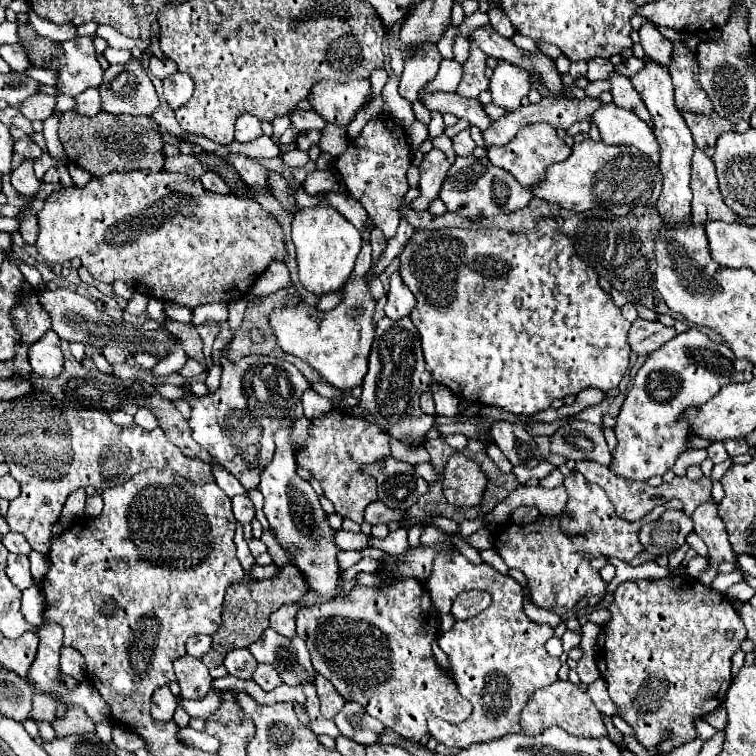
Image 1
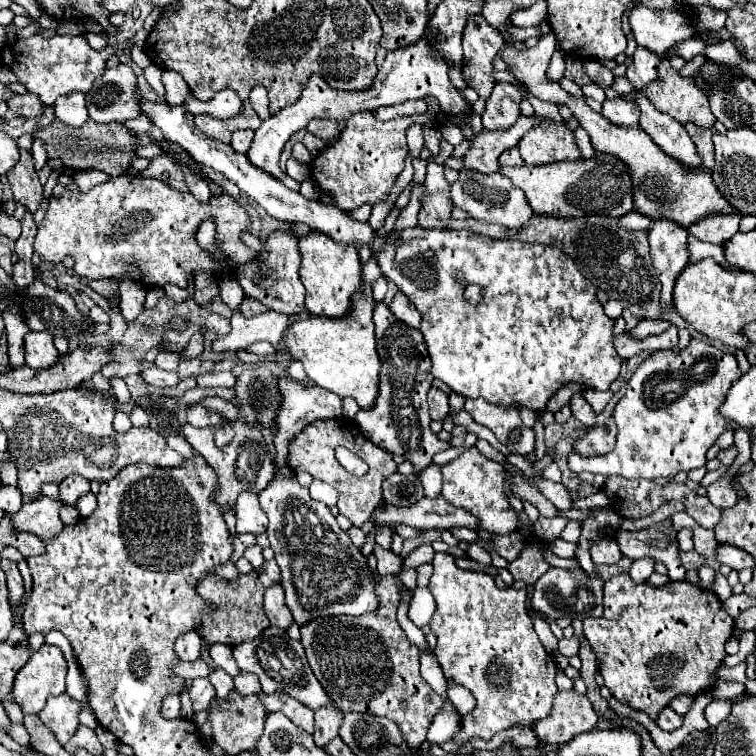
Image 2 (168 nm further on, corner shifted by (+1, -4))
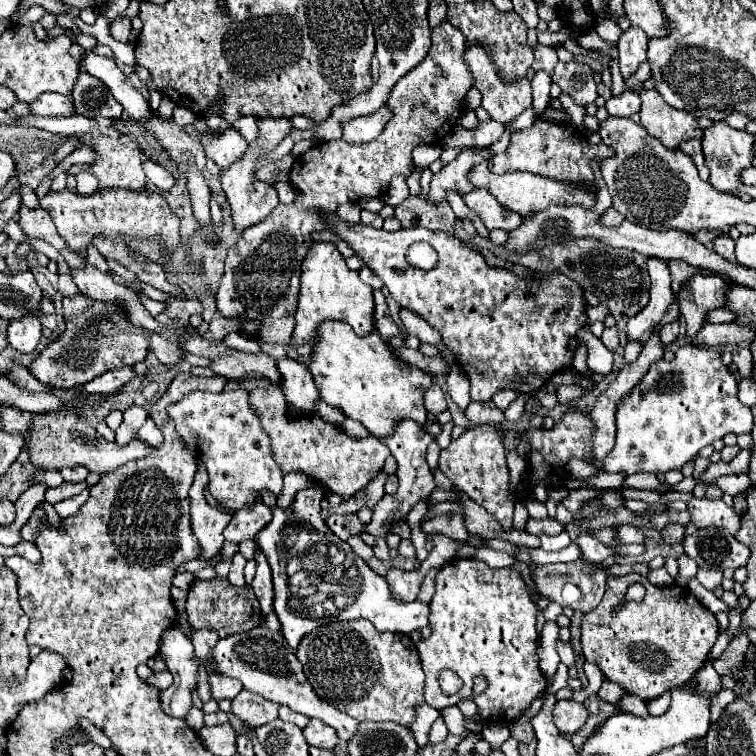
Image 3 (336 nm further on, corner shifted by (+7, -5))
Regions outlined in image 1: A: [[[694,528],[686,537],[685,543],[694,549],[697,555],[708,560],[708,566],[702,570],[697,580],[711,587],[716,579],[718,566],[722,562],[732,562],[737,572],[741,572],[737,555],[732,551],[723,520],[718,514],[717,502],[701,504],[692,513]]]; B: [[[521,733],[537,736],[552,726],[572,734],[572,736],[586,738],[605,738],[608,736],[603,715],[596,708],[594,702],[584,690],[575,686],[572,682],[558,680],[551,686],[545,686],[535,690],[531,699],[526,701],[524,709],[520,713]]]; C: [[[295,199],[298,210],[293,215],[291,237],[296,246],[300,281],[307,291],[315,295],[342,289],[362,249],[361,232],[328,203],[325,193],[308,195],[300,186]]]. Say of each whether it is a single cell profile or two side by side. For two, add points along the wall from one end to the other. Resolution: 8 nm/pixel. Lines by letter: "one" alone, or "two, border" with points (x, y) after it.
A: two, border (693, 529), (705, 543), (707, 557)
B: one
C: two, border (315, 194), (318, 200), (315, 204), (298, 207)

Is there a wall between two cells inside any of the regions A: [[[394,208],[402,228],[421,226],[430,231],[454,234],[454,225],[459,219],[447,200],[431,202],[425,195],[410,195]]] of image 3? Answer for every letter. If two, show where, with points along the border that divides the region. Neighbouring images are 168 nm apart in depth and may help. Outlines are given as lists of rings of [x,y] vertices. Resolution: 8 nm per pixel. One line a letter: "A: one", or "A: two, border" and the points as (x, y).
A: one

